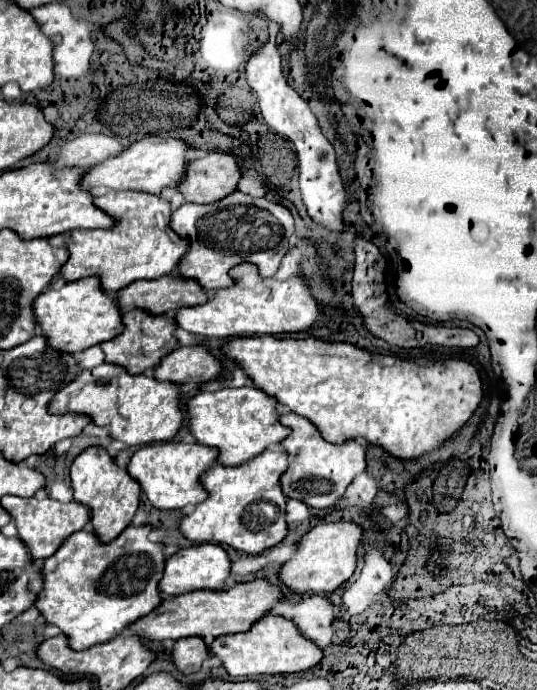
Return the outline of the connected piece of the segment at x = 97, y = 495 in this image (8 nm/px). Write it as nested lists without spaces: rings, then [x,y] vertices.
[[[101,445],[87,447],[71,465],[71,483],[75,491],[75,501],[87,505],[91,509],[91,523],[93,529],[103,537],[105,541],[115,539],[133,519],[137,507],[139,507],[139,495],[141,487],[139,481],[135,481],[125,467],[115,463],[115,457]]]

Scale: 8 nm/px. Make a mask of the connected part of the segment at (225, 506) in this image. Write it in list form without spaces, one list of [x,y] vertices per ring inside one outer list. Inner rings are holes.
[[[271,447],[253,457],[245,465],[225,467],[215,465],[203,475],[203,487],[209,491],[209,499],[199,503],[189,515],[181,519],[181,531],[187,539],[195,543],[219,543],[229,545],[237,551],[245,553],[261,553],[277,543],[281,543],[287,533],[285,521],[285,507],[287,497],[281,489],[281,475],[287,471],[289,455],[283,447]],[[261,501],[267,501],[277,507],[273,517],[261,517]]]

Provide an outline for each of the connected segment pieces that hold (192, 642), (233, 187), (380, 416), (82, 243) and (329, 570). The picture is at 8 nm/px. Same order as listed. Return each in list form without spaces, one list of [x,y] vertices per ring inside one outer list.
[[[185,637],[179,639],[173,647],[173,661],[179,671],[195,673],[201,669],[203,661],[211,657],[209,643],[203,637]]]
[[[207,153],[189,163],[187,177],[179,191],[189,203],[215,203],[237,191],[241,167],[231,153]]]
[[[273,335],[237,337],[225,345],[225,355],[241,365],[253,379],[255,387],[277,397],[277,401],[319,425],[327,441],[365,441],[381,447],[397,459],[417,459],[445,447],[473,417],[485,397],[485,385],[479,369],[463,357],[443,357],[427,365],[397,355],[371,353],[359,345],[345,341],[307,339],[277,339]]]
[[[109,191],[99,197],[95,197],[95,205],[99,205],[103,211],[107,211],[111,217],[117,219],[117,225],[111,229],[89,229],[89,231],[71,231],[71,239],[67,241],[69,249],[69,261],[63,265],[61,275],[67,281],[99,275],[103,279],[103,289],[107,291],[119,291],[127,287],[133,281],[139,279],[159,279],[163,275],[173,273],[179,267],[179,261],[189,253],[191,249],[191,239],[189,237],[179,237],[171,229],[171,203],[167,199],[161,199],[159,195],[151,193],[141,193],[141,191]]]
[[[355,521],[323,523],[313,527],[301,541],[297,553],[281,567],[281,585],[297,593],[331,593],[341,587],[355,571],[365,527]]]

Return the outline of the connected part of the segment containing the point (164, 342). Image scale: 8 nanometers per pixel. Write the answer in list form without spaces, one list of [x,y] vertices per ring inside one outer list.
[[[133,309],[125,313],[123,321],[125,321],[125,331],[115,339],[101,343],[101,349],[105,353],[107,363],[123,365],[127,367],[129,373],[149,373],[161,363],[165,355],[169,355],[179,345],[179,341],[175,339],[177,321],[169,315],[153,315],[147,313],[147,309]]]

